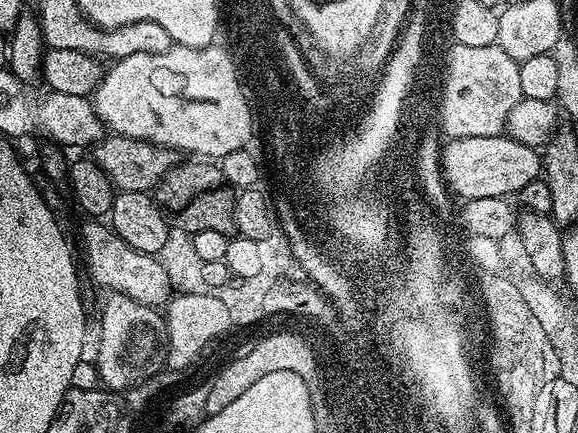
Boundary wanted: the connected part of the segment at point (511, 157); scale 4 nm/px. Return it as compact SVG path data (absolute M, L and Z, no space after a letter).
M502 133L491 137L463 137L449 139L444 144L441 153L441 172L448 184L448 189L454 196L462 195L462 200L473 198L513 197L523 189L528 182L535 181L543 171L543 159L534 148L523 145Z

